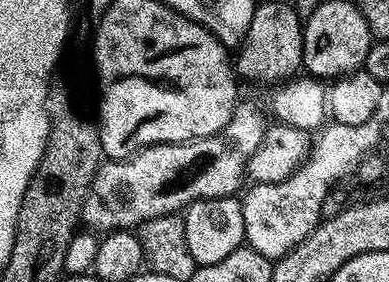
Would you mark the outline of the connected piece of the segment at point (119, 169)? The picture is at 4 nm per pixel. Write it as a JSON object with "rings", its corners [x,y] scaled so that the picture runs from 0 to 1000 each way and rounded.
{"rings":[[[620,362],[594,433],[550,482],[470,511],[388,511],[319,567],[262,578],[208,738],[216,805],[249,830],[342,816],[393,773],[463,755],[506,709],[617,684],[620,649],[635,638],[640,567],[666,532],[684,457],[679,404],[656,372]]]}

